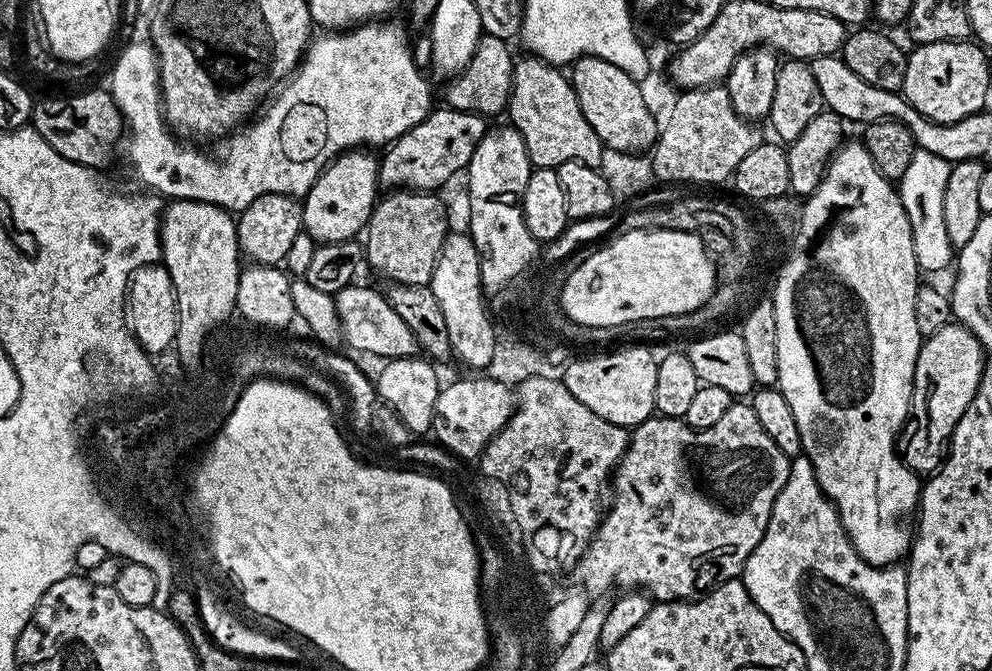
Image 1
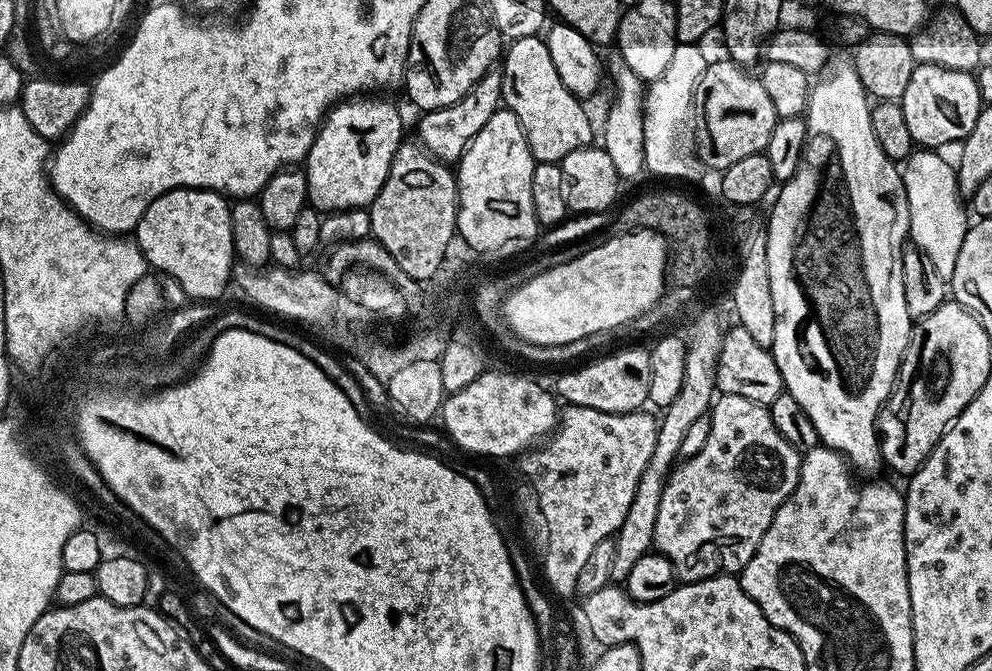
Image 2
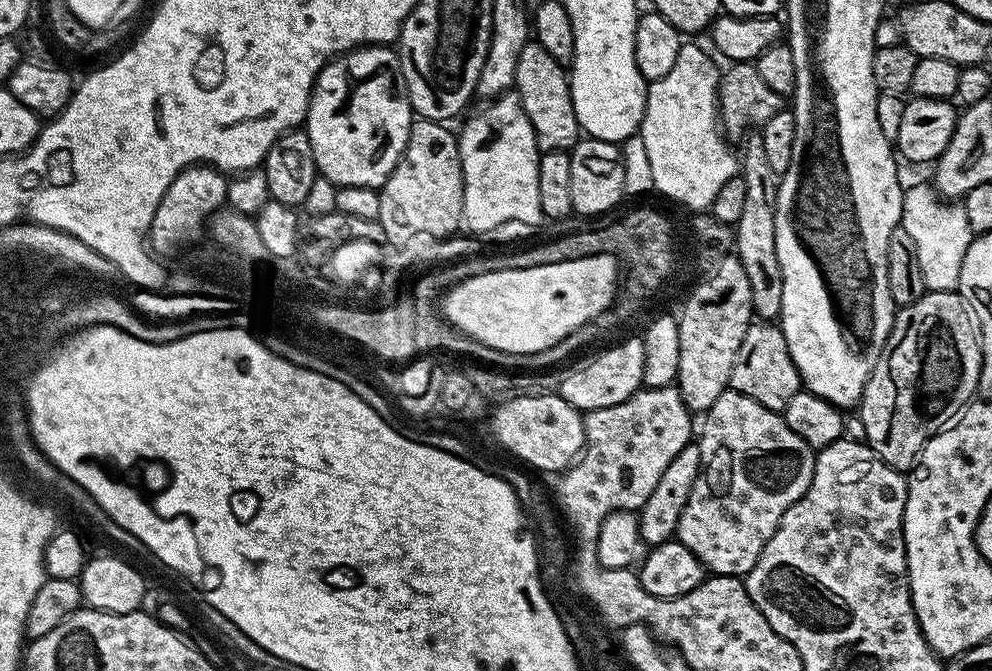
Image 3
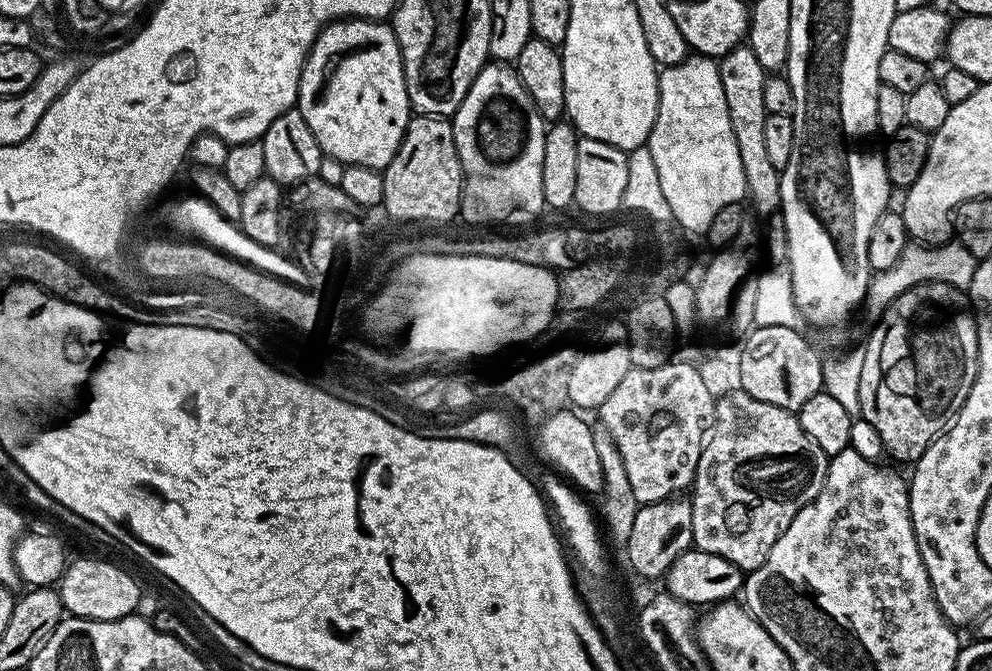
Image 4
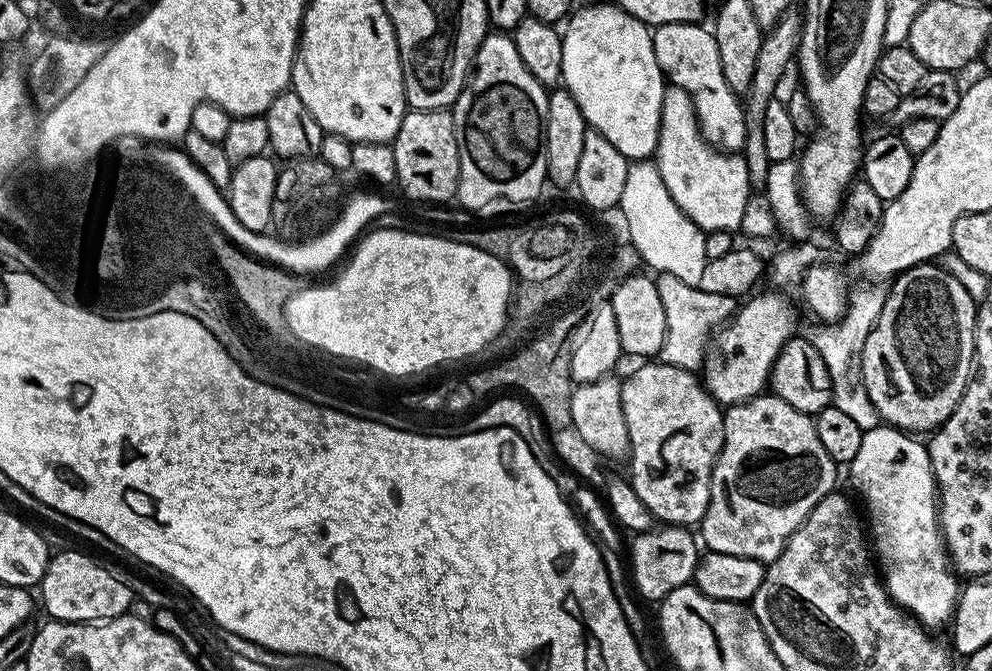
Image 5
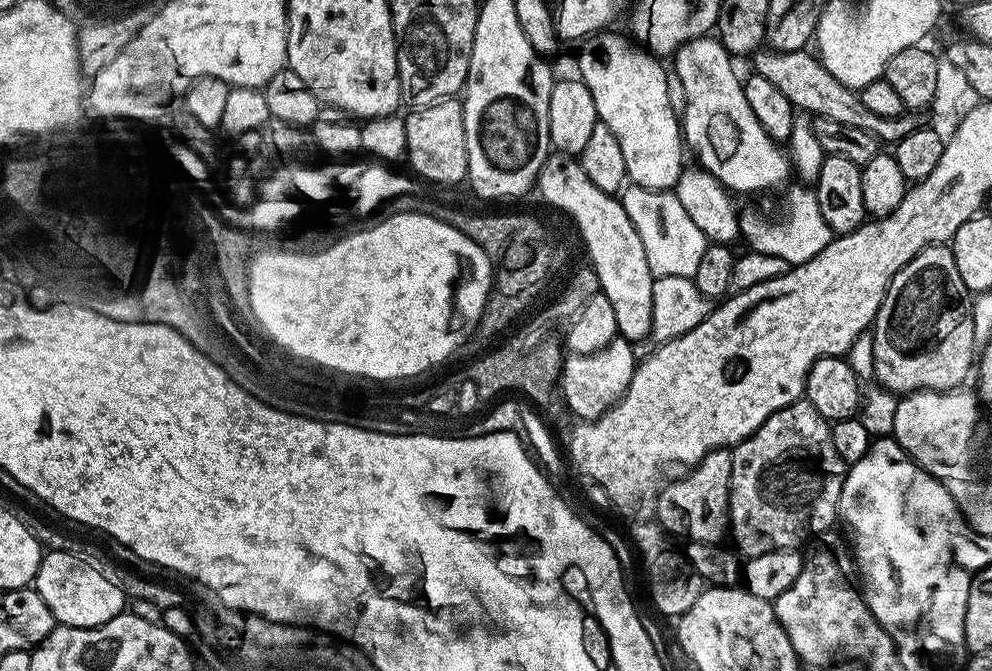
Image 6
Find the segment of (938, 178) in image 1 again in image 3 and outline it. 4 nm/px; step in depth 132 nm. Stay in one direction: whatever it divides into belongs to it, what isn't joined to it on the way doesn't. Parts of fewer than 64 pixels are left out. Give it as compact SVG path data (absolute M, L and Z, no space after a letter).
M931 183L916 184L904 193L900 215L902 227L914 238L918 266L922 266L924 286L930 292L955 292L960 286L962 258L972 245L974 233L959 203L941 197Z

